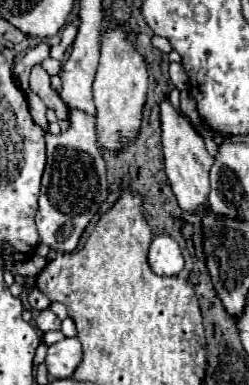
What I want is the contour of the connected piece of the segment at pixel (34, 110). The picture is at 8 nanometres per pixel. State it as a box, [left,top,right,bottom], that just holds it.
[25,90,47,130]

